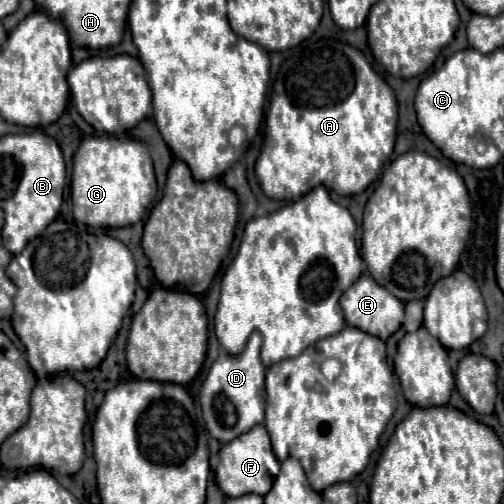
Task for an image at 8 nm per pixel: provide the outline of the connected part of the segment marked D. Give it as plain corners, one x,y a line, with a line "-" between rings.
251,334
245,350
241,354
221,354
201,386
201,408
207,430
219,442
231,442
239,432
247,432
255,424
263,422
263,372
265,366
259,358
261,336

